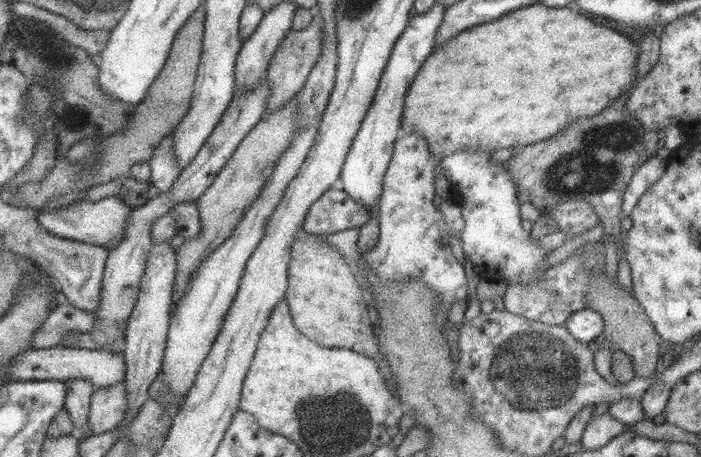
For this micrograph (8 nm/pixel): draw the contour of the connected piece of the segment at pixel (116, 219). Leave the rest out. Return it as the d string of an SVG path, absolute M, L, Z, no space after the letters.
M116 195L98 201L88 201L83 198L75 200L74 203L65 206L65 208L49 211L39 210L37 222L41 224L43 230L47 230L53 236L103 247L105 247L105 244L109 244L111 248L123 237L123 229L125 229L127 215L129 215L131 209L133 208L129 208L125 202L121 202Z

